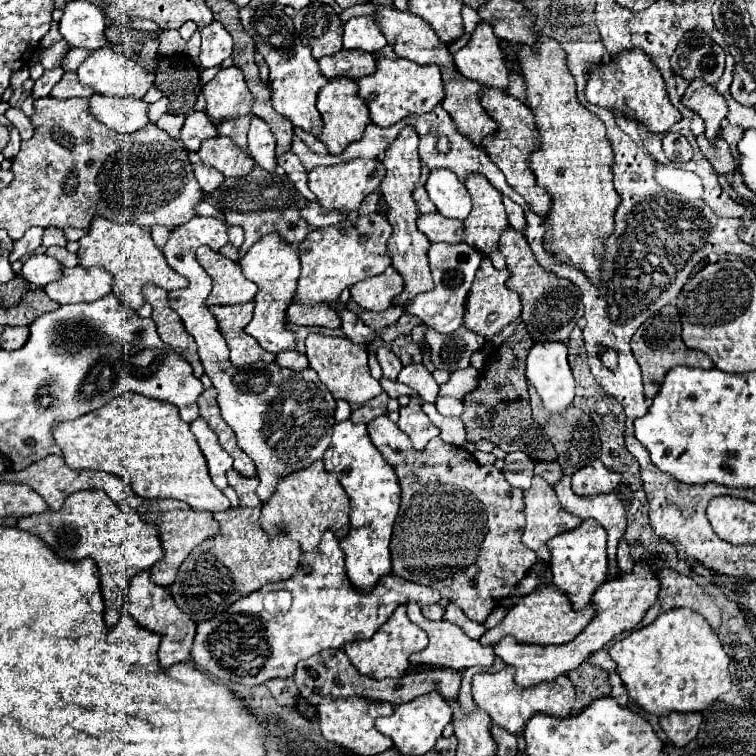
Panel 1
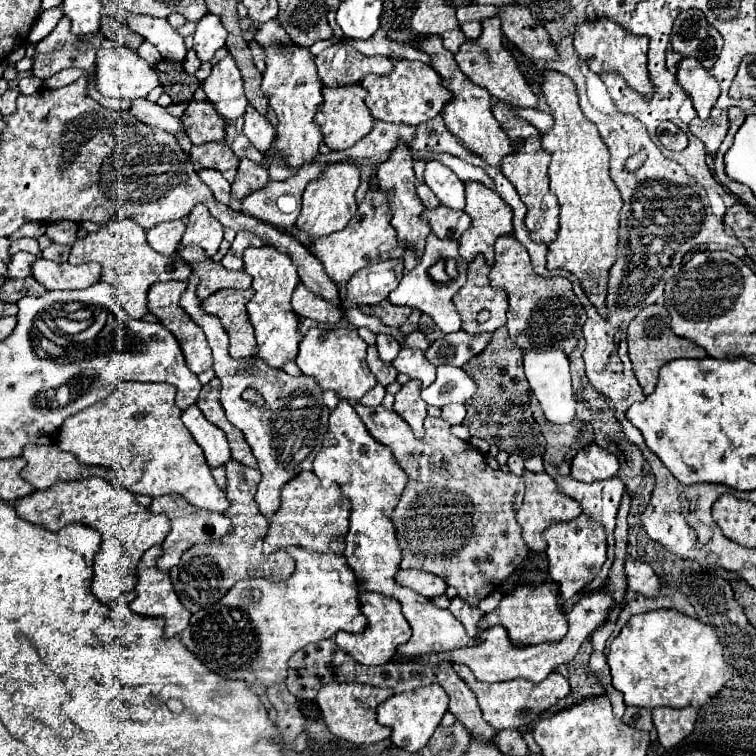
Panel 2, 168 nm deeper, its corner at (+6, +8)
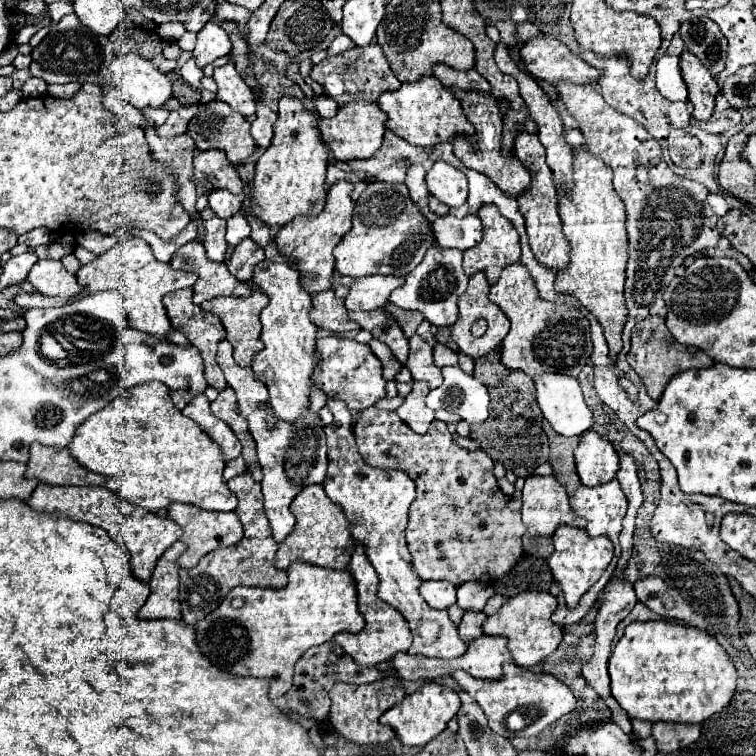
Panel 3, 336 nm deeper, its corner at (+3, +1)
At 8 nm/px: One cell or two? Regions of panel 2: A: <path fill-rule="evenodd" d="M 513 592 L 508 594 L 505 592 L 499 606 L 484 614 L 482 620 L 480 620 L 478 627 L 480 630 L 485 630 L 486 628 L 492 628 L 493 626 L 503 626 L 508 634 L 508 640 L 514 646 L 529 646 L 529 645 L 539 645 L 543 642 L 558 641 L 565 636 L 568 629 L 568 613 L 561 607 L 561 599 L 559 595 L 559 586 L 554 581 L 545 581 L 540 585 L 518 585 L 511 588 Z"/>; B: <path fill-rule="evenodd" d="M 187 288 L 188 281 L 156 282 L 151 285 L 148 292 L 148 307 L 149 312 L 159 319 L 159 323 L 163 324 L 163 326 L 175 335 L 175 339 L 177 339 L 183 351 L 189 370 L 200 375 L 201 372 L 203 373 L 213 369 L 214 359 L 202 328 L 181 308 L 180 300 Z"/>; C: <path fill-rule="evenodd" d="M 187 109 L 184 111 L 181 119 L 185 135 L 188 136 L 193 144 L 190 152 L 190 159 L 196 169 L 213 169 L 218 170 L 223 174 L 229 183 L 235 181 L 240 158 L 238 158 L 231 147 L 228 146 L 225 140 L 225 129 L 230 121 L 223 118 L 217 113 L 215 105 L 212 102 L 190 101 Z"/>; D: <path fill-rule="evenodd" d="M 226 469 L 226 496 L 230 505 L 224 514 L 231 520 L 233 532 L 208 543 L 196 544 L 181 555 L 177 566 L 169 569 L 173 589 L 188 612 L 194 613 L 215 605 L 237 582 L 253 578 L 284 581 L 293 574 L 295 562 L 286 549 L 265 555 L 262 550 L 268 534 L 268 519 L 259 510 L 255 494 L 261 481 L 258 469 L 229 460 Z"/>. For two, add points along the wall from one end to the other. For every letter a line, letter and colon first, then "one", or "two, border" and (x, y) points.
A: one
B: one
C: two, border (223, 141), (208, 141), (193, 145)
D: one

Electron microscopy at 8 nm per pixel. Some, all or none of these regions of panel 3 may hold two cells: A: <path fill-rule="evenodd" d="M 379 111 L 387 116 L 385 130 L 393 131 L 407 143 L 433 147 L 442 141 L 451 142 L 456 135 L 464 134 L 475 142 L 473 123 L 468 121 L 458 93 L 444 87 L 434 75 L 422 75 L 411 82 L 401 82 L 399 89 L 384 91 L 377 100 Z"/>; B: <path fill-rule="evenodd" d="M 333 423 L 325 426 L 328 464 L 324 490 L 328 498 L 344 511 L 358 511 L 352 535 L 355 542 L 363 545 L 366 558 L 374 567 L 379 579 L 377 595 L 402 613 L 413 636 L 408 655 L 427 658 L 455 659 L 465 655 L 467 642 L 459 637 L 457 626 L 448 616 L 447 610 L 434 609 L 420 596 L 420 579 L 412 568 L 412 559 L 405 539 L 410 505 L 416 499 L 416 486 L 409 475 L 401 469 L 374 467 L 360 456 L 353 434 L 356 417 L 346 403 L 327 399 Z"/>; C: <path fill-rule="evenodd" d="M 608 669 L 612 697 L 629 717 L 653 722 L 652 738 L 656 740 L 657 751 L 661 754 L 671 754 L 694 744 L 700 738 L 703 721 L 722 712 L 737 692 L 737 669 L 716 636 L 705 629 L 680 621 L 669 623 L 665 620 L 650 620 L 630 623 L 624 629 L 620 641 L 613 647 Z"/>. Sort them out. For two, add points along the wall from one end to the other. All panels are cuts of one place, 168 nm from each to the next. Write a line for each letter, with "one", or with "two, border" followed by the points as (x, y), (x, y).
A: one
B: one
C: two, border (653, 722), (665, 720), (700, 724)

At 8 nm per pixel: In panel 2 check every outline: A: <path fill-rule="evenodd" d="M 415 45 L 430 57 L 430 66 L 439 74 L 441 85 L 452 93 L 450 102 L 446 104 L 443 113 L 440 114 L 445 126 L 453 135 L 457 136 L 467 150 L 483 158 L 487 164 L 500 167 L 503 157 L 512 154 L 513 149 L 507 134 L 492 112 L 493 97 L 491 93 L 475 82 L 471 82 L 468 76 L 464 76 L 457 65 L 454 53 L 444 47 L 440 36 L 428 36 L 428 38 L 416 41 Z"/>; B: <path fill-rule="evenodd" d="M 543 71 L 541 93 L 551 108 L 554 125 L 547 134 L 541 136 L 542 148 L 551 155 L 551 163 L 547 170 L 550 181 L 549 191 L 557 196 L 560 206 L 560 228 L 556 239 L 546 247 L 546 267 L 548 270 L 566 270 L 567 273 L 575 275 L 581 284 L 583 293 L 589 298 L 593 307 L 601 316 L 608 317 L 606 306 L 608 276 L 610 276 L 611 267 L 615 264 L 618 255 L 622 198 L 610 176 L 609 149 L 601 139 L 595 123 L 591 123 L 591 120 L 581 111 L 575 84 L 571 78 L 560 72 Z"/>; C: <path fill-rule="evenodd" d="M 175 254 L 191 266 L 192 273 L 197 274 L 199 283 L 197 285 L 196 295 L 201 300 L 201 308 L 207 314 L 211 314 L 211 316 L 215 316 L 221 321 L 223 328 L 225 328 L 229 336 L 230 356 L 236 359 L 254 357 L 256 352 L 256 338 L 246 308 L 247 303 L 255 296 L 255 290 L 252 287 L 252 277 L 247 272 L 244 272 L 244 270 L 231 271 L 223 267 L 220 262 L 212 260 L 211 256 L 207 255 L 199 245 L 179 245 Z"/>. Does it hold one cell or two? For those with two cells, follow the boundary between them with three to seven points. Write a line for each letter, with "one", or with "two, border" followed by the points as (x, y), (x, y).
A: one
B: one
C: two, border (252, 287), (247, 289), (219, 289), (201, 301)

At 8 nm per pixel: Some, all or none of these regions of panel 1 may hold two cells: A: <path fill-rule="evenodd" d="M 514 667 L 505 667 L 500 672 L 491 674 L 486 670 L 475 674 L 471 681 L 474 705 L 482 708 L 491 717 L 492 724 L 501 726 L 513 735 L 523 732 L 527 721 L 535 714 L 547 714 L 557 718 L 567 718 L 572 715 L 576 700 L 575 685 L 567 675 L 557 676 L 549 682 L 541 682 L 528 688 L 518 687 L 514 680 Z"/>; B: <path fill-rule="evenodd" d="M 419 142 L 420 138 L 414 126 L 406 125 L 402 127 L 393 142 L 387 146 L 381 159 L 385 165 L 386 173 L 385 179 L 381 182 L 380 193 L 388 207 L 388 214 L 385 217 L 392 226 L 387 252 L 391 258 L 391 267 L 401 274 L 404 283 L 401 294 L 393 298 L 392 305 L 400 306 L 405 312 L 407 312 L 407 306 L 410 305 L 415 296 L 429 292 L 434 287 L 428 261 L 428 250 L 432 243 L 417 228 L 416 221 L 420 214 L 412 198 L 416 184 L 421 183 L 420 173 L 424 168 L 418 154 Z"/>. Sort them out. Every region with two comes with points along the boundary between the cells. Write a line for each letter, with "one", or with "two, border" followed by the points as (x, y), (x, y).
A: one
B: one

